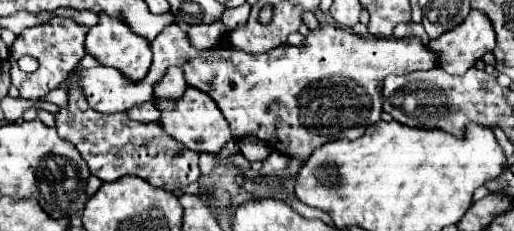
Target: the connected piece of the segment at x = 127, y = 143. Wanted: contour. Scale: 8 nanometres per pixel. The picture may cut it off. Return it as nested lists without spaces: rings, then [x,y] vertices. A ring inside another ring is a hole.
[[[72,81],[70,87],[70,105],[68,109],[60,109],[56,115],[56,131],[64,141],[70,141],[80,151],[90,169],[90,175],[98,177],[100,181],[116,181],[124,175],[136,175],[150,185],[172,193],[182,191],[190,183],[198,181],[200,169],[196,151],[190,151],[188,147],[180,145],[180,141],[168,137],[160,125],[158,133],[154,133],[156,123],[142,125],[130,121],[126,113],[104,114],[90,109],[76,81]]]

